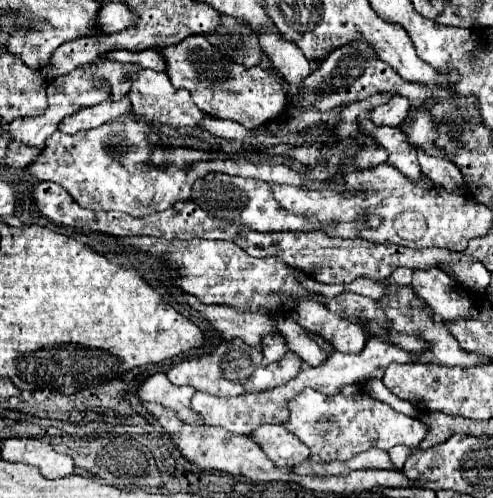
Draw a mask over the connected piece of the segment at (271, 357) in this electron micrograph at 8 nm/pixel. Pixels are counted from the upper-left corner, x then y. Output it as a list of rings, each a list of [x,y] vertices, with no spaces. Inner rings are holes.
[[[276,333],[276,335],[266,335],[266,337],[264,337],[264,343],[262,343],[264,365],[278,361],[286,351],[288,351],[288,347],[286,347],[286,341],[284,341],[284,337],[282,337],[280,333]]]

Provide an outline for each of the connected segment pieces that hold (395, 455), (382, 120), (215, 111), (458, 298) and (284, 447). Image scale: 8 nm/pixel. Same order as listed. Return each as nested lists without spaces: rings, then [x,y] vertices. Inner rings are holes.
[[[394,447],[394,449],[388,451],[388,455],[390,455],[390,459],[394,461],[394,467],[396,467],[398,471],[400,471],[402,465],[406,463],[406,457],[412,455],[412,453],[416,453],[414,447]]]
[[[392,95],[392,99],[388,99],[388,103],[374,107],[374,111],[370,113],[370,119],[376,125],[398,127],[404,121],[404,117],[408,115],[408,109],[410,109],[408,99],[404,99],[402,95]]]
[[[190,35],[178,45],[162,47],[160,55],[170,83],[180,89],[188,89],[194,103],[210,117],[230,119],[252,129],[276,119],[286,105],[284,79],[278,71],[268,71],[260,65],[246,69],[230,57],[220,55],[220,51],[212,51],[212,43],[208,43],[206,35]]]
[[[442,269],[414,271],[412,287],[444,323],[472,317],[472,297]]]
[[[262,425],[250,433],[264,453],[280,467],[298,465],[308,459],[308,447],[296,439],[284,425]]]

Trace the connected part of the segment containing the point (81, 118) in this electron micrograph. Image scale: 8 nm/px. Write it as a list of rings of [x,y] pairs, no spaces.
[[[126,97],[114,101],[104,101],[104,103],[98,103],[94,107],[86,107],[84,111],[78,111],[76,115],[64,119],[60,123],[60,131],[62,133],[68,133],[68,135],[74,135],[78,131],[84,131],[84,129],[94,129],[94,127],[100,127],[108,121],[114,121],[122,115],[128,115],[132,111],[132,105],[128,103]]]

